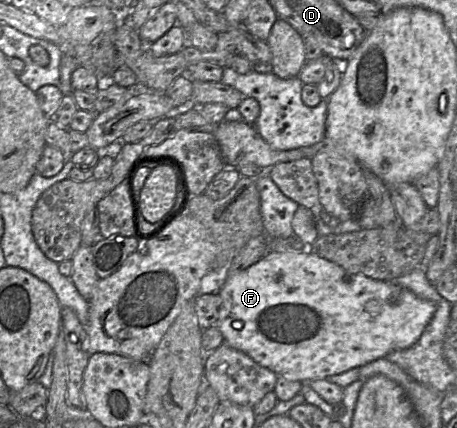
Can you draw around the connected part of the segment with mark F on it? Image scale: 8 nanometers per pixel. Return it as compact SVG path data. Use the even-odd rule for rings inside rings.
M308 249L307 252L268 251L258 262L239 272L229 272L217 290L221 297L218 320L215 324L223 335L224 343L242 351L255 362L277 375L289 380L308 383L312 380L326 379L355 367L362 367L388 353L403 350L414 345L432 319L436 306L432 301L416 296L412 291L398 285L395 281L382 281L369 278L361 273L350 274L336 263L322 258Z

